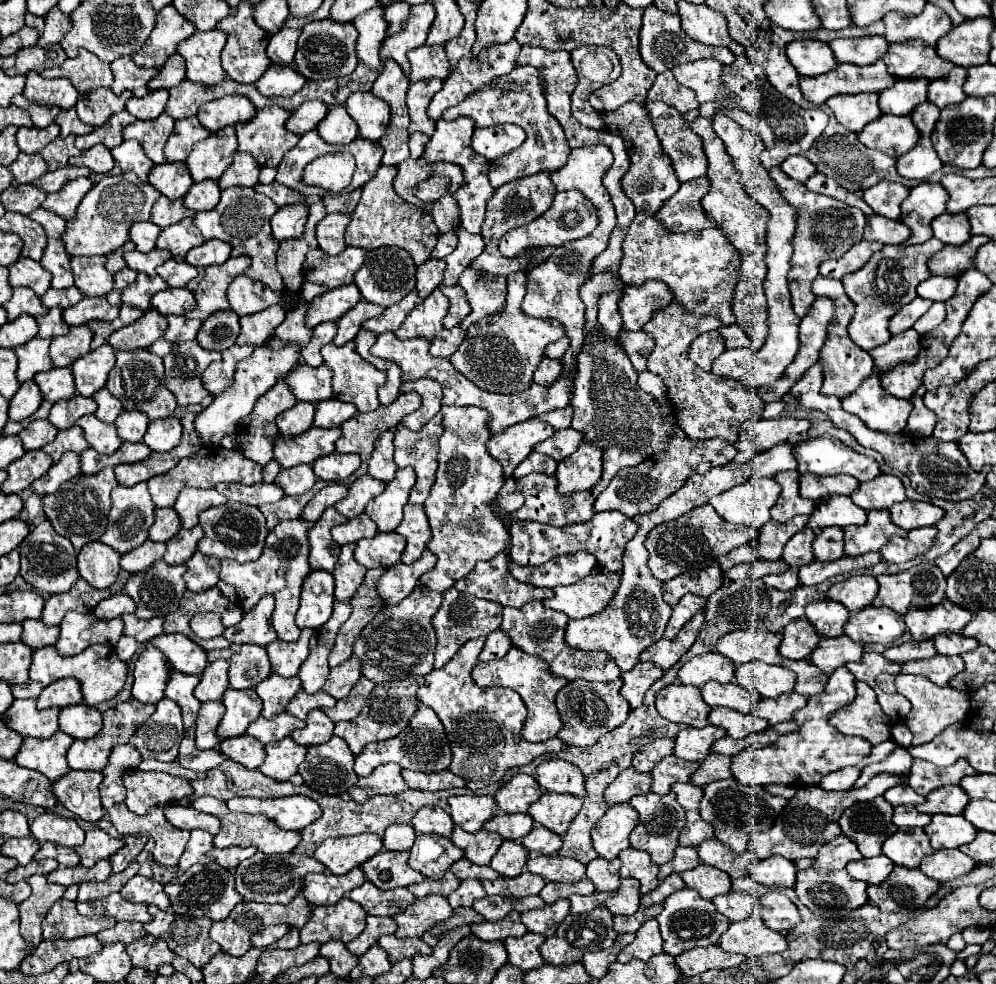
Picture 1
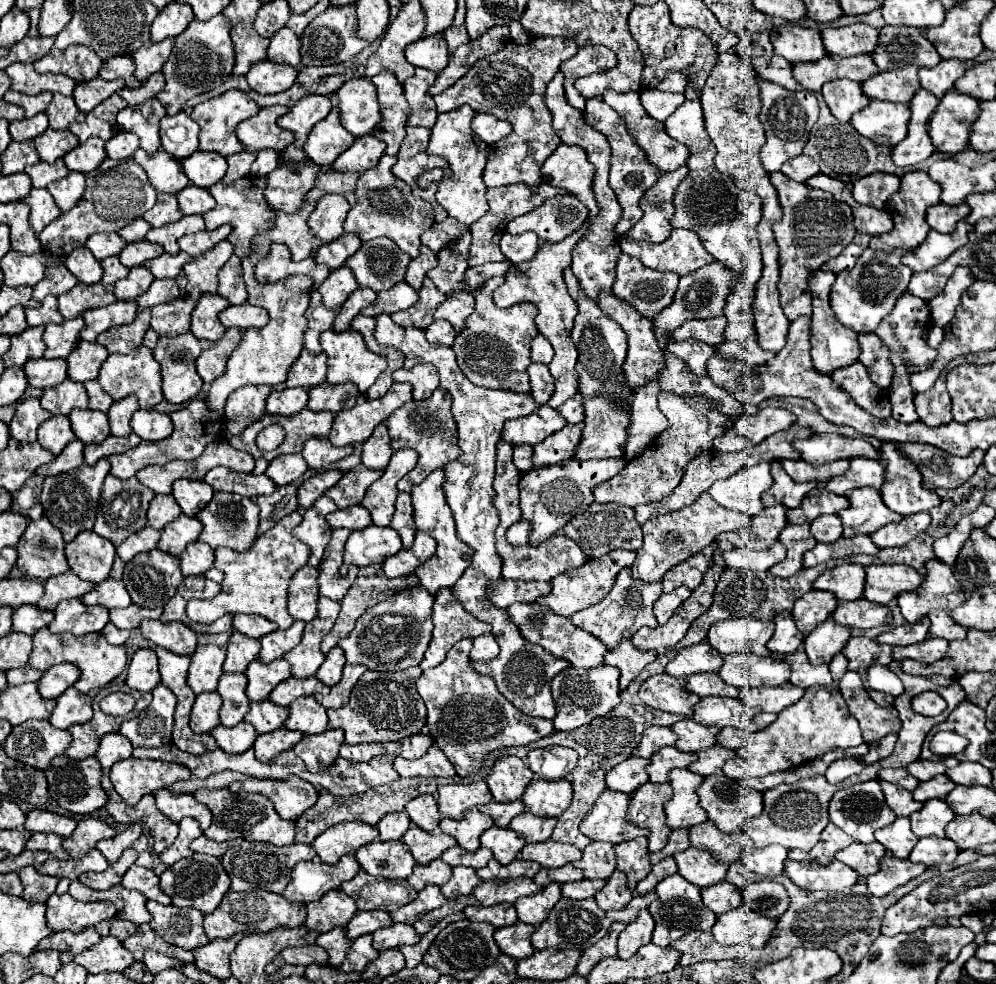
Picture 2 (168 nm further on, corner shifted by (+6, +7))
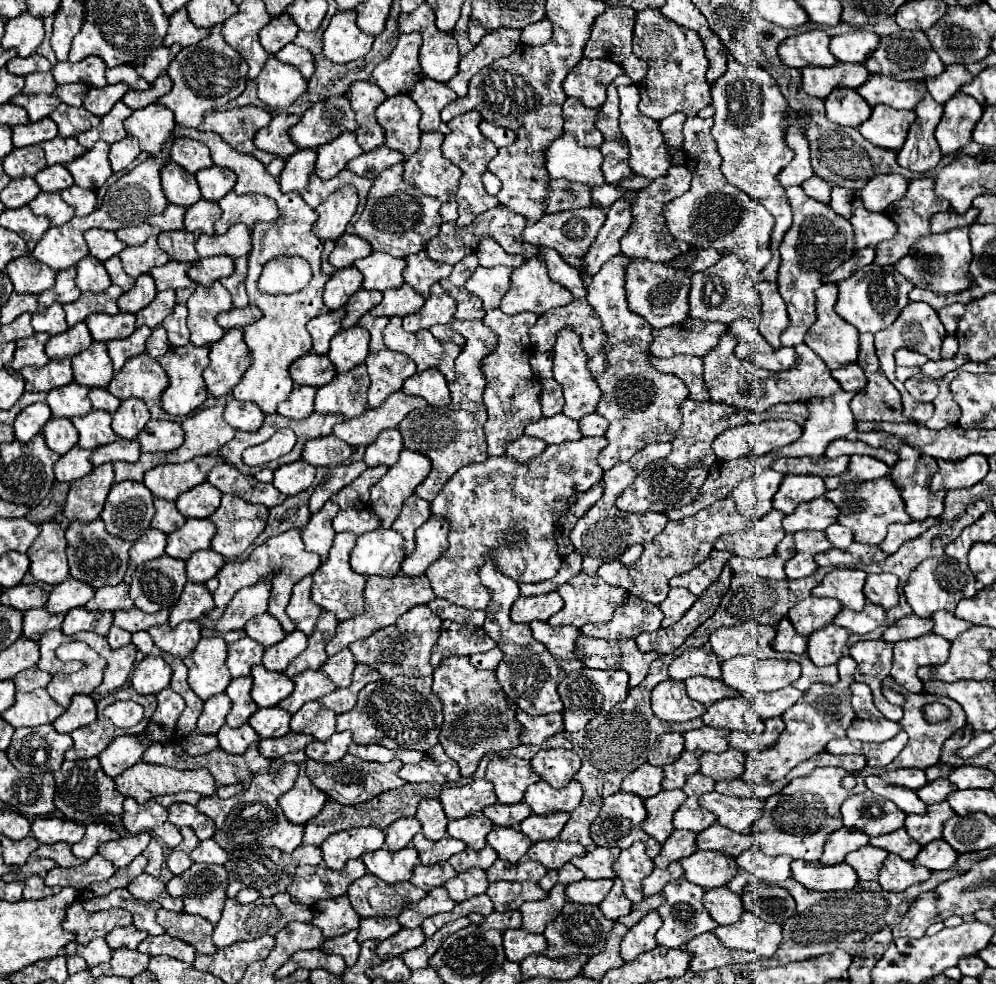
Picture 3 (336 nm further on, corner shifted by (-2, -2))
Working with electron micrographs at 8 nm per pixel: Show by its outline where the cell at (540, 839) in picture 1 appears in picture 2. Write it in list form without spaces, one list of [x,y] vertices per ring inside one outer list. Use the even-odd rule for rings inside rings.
[[[522,812],[510,822],[510,828],[522,834],[528,844],[534,844],[534,842],[546,842],[552,836],[554,824],[556,824],[556,818],[540,818],[540,816],[534,816],[532,812]]]

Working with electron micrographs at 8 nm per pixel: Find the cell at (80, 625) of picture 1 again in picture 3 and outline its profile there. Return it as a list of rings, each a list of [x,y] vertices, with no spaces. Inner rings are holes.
[[[76,607],[68,611],[62,623],[62,633],[74,635],[78,631],[94,631],[98,635],[108,635],[112,619],[112,611],[88,611],[84,607]]]

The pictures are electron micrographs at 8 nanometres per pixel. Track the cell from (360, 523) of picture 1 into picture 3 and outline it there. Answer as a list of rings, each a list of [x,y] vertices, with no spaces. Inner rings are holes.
[[[346,509],[346,511],[338,511],[334,517],[334,529],[338,533],[340,531],[352,531],[352,533],[360,535],[360,533],[376,529],[378,525],[380,525],[380,521],[368,509],[362,509],[362,511]]]

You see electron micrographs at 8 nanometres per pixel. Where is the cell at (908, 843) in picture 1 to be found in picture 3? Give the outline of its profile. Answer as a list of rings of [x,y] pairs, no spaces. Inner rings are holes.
[[[904,827],[896,829],[896,831],[892,831],[892,833],[886,833],[884,837],[872,837],[870,843],[872,843],[874,847],[886,849],[888,853],[900,855],[900,857],[906,859],[906,861],[912,861],[912,859],[918,855],[918,851],[920,851],[920,845],[908,837],[908,833],[906,833]]]

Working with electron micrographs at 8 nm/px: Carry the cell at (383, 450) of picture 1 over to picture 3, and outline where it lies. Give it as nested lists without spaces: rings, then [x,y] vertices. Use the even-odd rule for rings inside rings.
[[[388,429],[378,435],[378,439],[366,447],[364,463],[368,467],[376,465],[394,465],[398,461],[398,455],[402,451],[402,437],[398,429]]]

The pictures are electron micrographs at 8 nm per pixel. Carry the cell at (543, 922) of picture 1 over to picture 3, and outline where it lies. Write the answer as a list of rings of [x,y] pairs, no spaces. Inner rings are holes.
[[[554,885],[548,891],[546,899],[540,901],[526,901],[520,907],[522,913],[522,929],[528,933],[544,933],[546,923],[550,923],[564,907],[566,895],[564,885]]]

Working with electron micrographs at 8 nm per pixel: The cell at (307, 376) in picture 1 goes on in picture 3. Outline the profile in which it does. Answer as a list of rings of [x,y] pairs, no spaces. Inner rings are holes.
[[[306,353],[290,365],[290,377],[296,385],[322,387],[328,385],[336,375],[336,367],[326,355]]]

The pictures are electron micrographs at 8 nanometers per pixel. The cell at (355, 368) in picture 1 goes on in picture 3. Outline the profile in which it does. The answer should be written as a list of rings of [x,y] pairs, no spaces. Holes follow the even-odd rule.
[[[360,325],[336,333],[336,337],[330,341],[330,351],[328,351],[328,357],[336,365],[336,371],[344,373],[356,365],[362,365],[368,355],[368,343],[370,335]]]

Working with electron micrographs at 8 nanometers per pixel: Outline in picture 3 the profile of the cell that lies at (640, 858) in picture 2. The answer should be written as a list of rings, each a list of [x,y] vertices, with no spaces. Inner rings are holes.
[[[636,841],[632,847],[620,851],[616,865],[612,865],[616,869],[616,877],[622,879],[624,883],[624,895],[632,901],[638,903],[642,897],[640,885],[642,879],[648,877],[654,869],[652,859],[646,855],[646,847],[642,841]]]

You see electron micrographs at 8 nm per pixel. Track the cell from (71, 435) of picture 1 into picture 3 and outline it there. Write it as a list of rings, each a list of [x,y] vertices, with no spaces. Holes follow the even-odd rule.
[[[52,417],[48,421],[48,425],[44,425],[42,435],[46,439],[46,445],[52,451],[56,451],[58,455],[68,453],[78,443],[78,433],[76,433],[76,427],[72,425],[70,419]]]

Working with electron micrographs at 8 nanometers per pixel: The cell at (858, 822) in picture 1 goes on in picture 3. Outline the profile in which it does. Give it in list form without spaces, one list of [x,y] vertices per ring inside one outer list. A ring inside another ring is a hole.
[[[866,791],[844,801],[842,817],[846,827],[856,827],[862,829],[868,837],[876,837],[904,827],[906,813],[892,801]]]

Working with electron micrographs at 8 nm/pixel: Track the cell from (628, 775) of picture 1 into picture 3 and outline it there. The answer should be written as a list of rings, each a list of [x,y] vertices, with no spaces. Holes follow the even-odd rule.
[[[644,763],[622,781],[622,791],[648,799],[662,789],[660,787],[662,777],[664,777],[664,771],[660,767],[652,767],[650,763]]]

